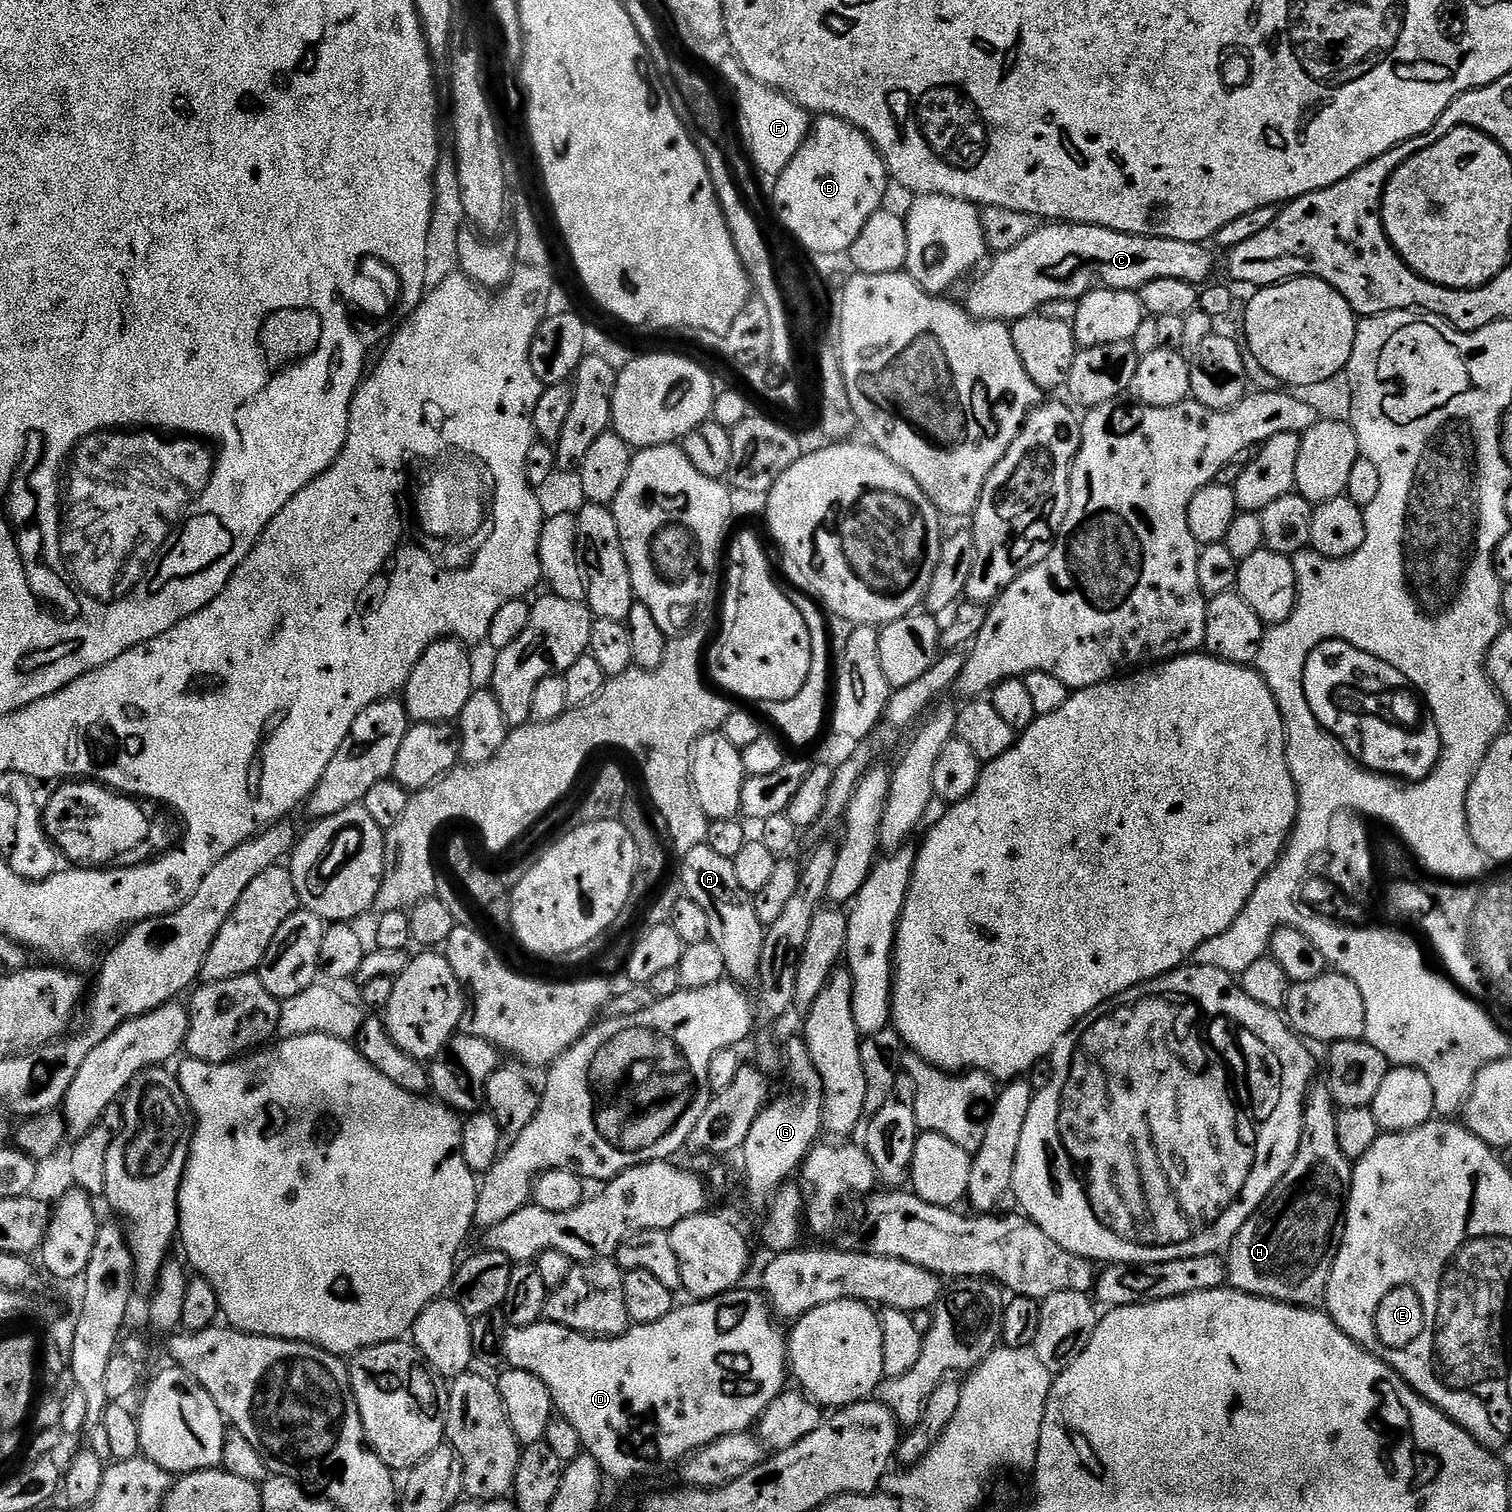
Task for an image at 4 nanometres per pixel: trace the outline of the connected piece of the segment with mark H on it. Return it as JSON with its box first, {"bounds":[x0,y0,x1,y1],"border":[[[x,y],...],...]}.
{"bounds":[1226,1082,1353,1308],"border":[[[1313,1082],[1308,1085],[1298,1154],[1294,1154],[1290,1170],[1286,1170],[1284,1177],[1274,1186],[1264,1207],[1245,1222],[1226,1249],[1227,1283],[1239,1292],[1276,1300],[1279,1304],[1293,1304],[1295,1308],[1310,1308],[1325,1299],[1336,1251],[1340,1249],[1348,1190],[1352,1187],[1353,1165],[1338,1147],[1337,1111],[1336,1101],[1327,1083]]]}

